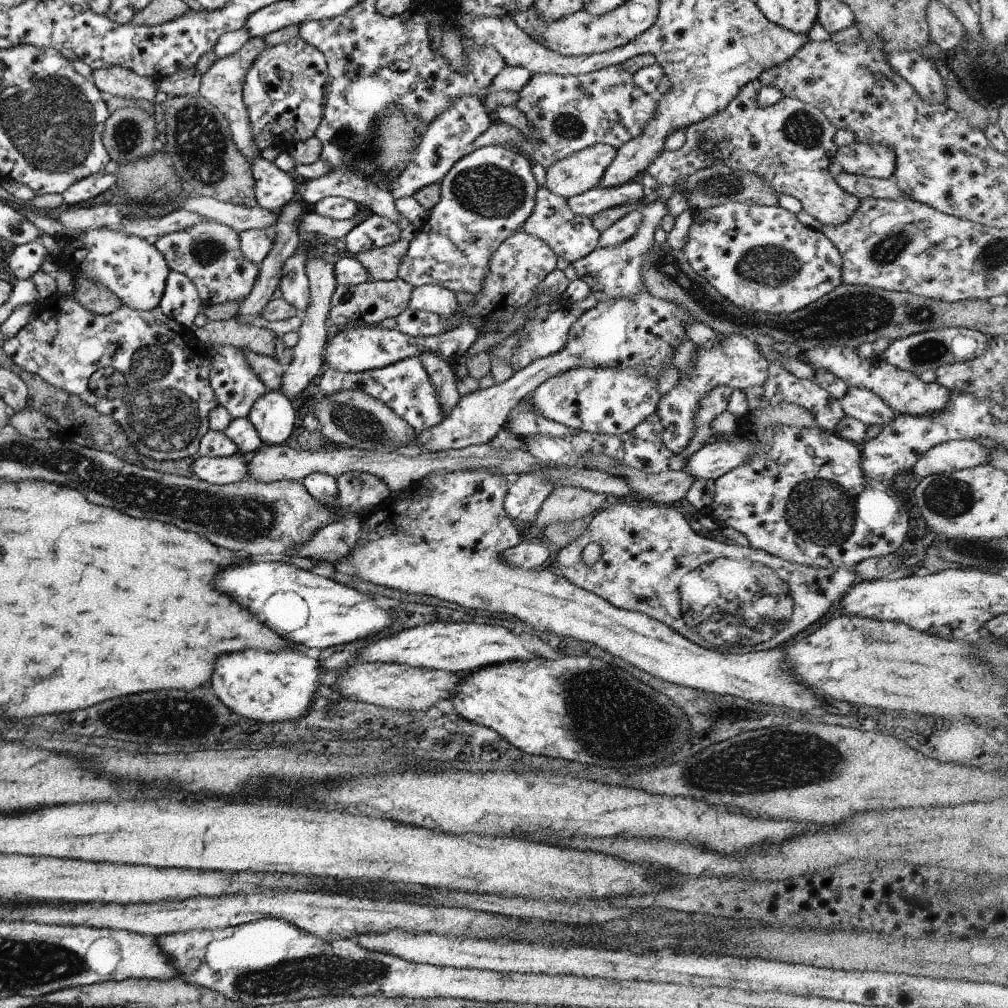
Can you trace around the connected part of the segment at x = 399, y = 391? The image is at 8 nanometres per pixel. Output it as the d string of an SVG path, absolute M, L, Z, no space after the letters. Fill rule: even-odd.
M419 357L399 360L384 368L359 373L345 373L329 368L320 376L320 384L316 386L316 389L318 396L322 397L335 395L336 392L355 391L356 389L364 391L374 398L381 399L418 433L438 426L445 417L442 408L440 408L440 402L438 402L436 389L432 386Z

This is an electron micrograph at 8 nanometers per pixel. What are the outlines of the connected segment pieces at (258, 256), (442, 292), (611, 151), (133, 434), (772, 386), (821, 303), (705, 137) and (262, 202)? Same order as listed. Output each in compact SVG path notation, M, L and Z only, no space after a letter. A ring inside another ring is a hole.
M276 223L266 228L250 228L239 233L240 250L244 258L252 260L256 265L260 264L270 250L273 240L276 240Z
M436 285L415 287L409 300L409 307L412 310L436 312L436 314L444 316L444 320L448 320L448 322L456 320L458 306L455 293Z
M598 143L563 158L545 169L545 187L552 194L567 199L596 188L612 164L617 149L610 144Z
M58 291L52 294L51 297L40 300L39 305L33 312L34 314L29 318L28 324L14 337L4 340L2 343L6 356L10 356L14 364L18 364L18 366L26 372L40 376L42 380L45 380L48 384L56 388L79 396L86 404L94 406L98 412L111 416L126 430L130 442L132 442L139 451L142 450L140 454L142 455L146 452L146 456L144 457L147 461L175 461L182 460L183 458L196 458L198 456L200 439L209 429L208 420L210 411L219 404L209 380L212 364L210 364L208 349L204 344L200 344L191 330L181 325L179 322L176 322L176 320L172 320L172 317L166 316L159 306L149 311L141 311L134 310L123 304L110 314L98 315L84 308L74 296L70 296L70 294L68 294L68 296L59 294Z
M780 359L769 361L768 376L766 377L766 382L762 385L762 390L764 390L762 396L762 406L764 408L766 406L776 406L776 404L782 404L782 402L796 404L800 408L806 408L814 416L814 420L818 424L817 427L822 430L834 432L838 423L845 416L840 400L832 397L816 381L812 382L812 380L800 379L788 372L784 364L780 362Z
M656 242L650 246L650 250L644 256L644 268L642 268L642 276L644 276L644 284L646 290L656 298L668 300L678 304L682 310L690 312L690 316L694 321L702 322L711 329L718 330L720 334L732 334L734 332L745 331L746 333L754 333L755 335L770 336L776 342L790 342L790 344L798 344L802 351L808 351L816 346L841 346L849 348L858 348L864 343L872 343L880 338L890 338L890 340L903 339L912 334L924 332L926 330L936 330L938 328L948 327L966 327L971 330L978 330L984 334L992 333L991 325L991 300L960 300L960 302L944 302L936 301L926 297L913 295L910 292L887 291L884 289L872 288L868 286L840 284L831 290L828 294L822 296L792 314L773 315L752 310L739 309L726 300L703 276L700 276L688 264L685 259L684 252L680 248L672 247L668 242L658 245Z
M758 79L749 82L728 106L717 112L714 116L709 116L699 123L691 124L686 129L686 140L682 148L674 152L662 149L652 162L648 165L647 172L656 179L658 186L674 186L680 178L690 176L697 170L705 169L708 160L720 160L734 170L744 172L754 172L762 176L762 180L768 184L772 192L793 196L803 205L803 209L822 222L826 226L840 226L846 220L854 216L854 212L860 206L860 199L849 192L842 190L835 179L828 180L828 190L808 190L808 186L818 188L822 176L822 170L826 170L826 162L830 156L835 157L839 147L834 144L834 134L837 129L834 124L826 118L824 112L811 104L802 102L800 99L784 97L774 106L760 108L756 102L756 96L762 88Z
M258 156L251 163L254 196L258 207L280 212L296 196L294 176L282 172L274 162Z

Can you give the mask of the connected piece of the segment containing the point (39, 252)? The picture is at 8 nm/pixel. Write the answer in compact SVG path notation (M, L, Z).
M40 240L28 244L16 245L8 256L8 266L18 279L30 279L44 264L50 252L44 248Z

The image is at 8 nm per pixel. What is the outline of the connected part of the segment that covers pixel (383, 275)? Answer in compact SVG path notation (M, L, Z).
M400 238L387 247L355 254L354 258L368 270L372 280L391 281L398 277L398 268L408 252L410 243L406 238Z

